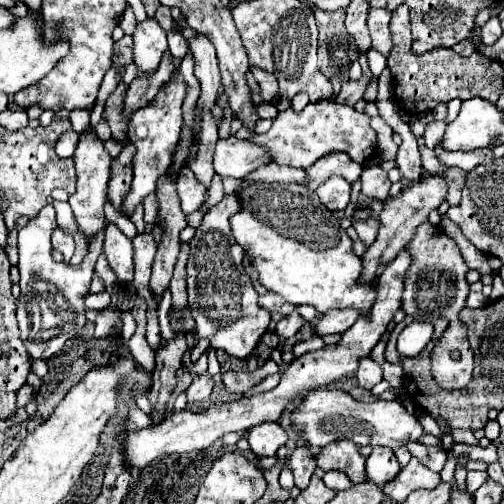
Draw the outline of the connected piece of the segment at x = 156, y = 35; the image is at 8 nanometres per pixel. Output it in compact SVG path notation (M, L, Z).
M146 18L144 22L138 22L132 38L134 38L134 62L138 66L138 74L148 76L156 70L162 52L168 48L166 32L156 18Z

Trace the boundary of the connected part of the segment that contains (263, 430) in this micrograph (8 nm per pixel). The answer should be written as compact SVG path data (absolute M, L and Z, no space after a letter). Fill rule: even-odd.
M262 422L246 432L246 440L254 456L274 456L282 444L288 442L286 430L276 422Z

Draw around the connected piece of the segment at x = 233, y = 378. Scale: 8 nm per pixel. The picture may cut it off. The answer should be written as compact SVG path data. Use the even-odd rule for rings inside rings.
M256 370L256 372L224 372L222 380L228 392L232 394L240 394L244 396L248 390L252 390L254 386L258 386L268 374L264 374L264 370Z

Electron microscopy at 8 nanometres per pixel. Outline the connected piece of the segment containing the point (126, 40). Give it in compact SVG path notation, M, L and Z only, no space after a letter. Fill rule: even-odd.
M124 36L120 42L114 44L114 62L120 66L132 64L132 38Z

